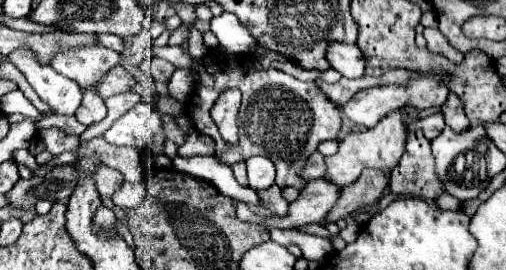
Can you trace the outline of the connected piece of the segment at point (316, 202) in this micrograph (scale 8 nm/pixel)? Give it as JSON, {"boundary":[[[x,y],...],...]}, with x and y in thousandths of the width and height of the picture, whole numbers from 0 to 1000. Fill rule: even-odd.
{"boundary":[[[609,670],[609,685],[593,707],[589,737],[569,752],[569,796],[565,804],[514,804],[498,789],[492,767],[472,748],[466,770],[466,800],[476,819],[514,826],[542,848],[581,848],[609,826],[628,826],[644,804],[644,789],[660,767],[660,752],[672,730],[672,693],[648,678],[648,670]]]}

